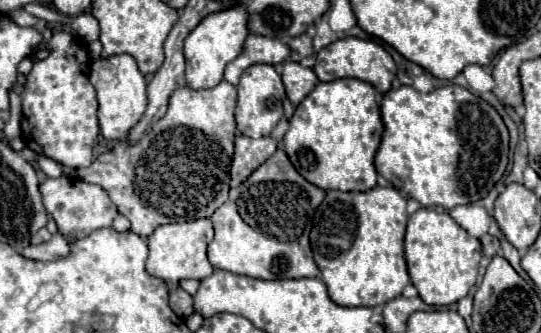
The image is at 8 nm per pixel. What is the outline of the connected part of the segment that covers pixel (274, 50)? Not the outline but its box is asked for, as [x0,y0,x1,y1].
[224,34,290,84]

